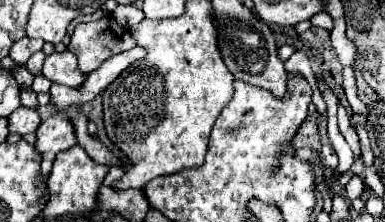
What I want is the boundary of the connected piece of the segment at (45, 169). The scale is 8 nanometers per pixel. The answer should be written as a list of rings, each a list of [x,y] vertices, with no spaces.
[[[61,115],[49,117],[45,123],[39,125],[35,149],[41,153],[41,181],[45,183],[51,173],[51,165],[57,157],[59,151],[65,151],[75,145],[75,135],[73,135],[73,125],[71,121],[63,119]]]

